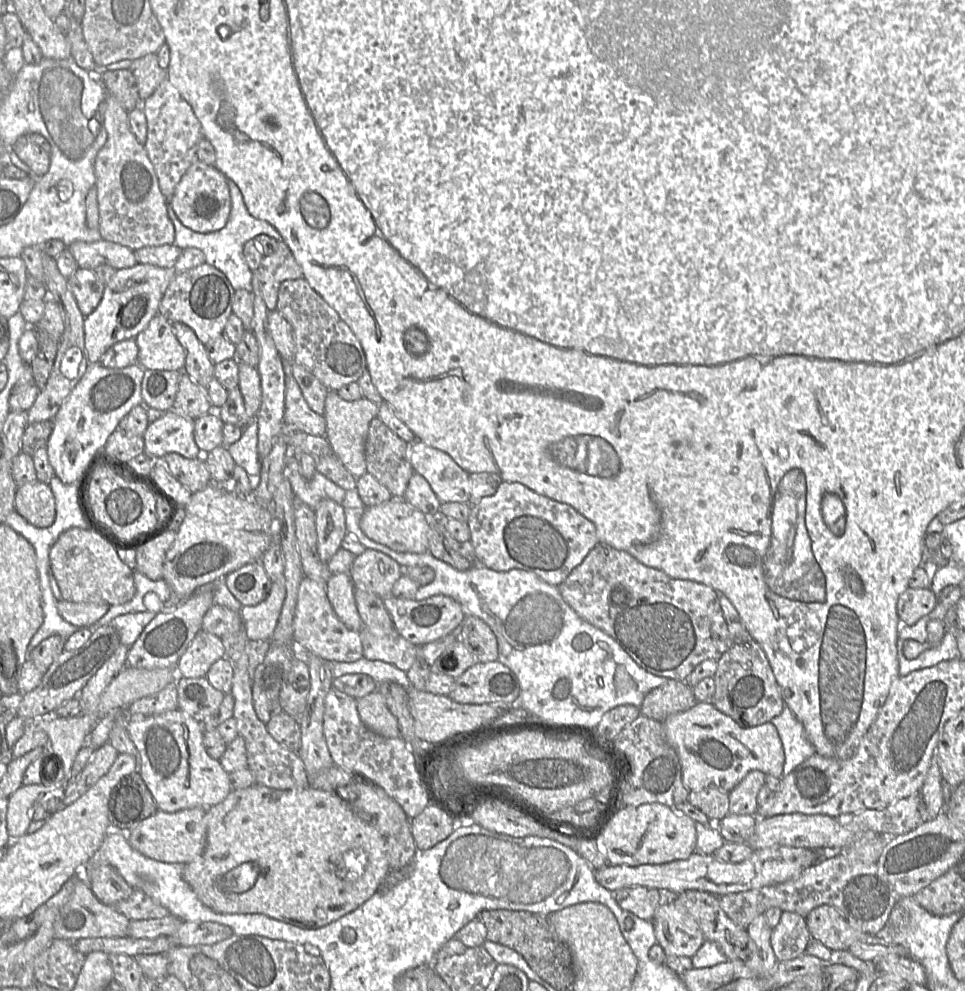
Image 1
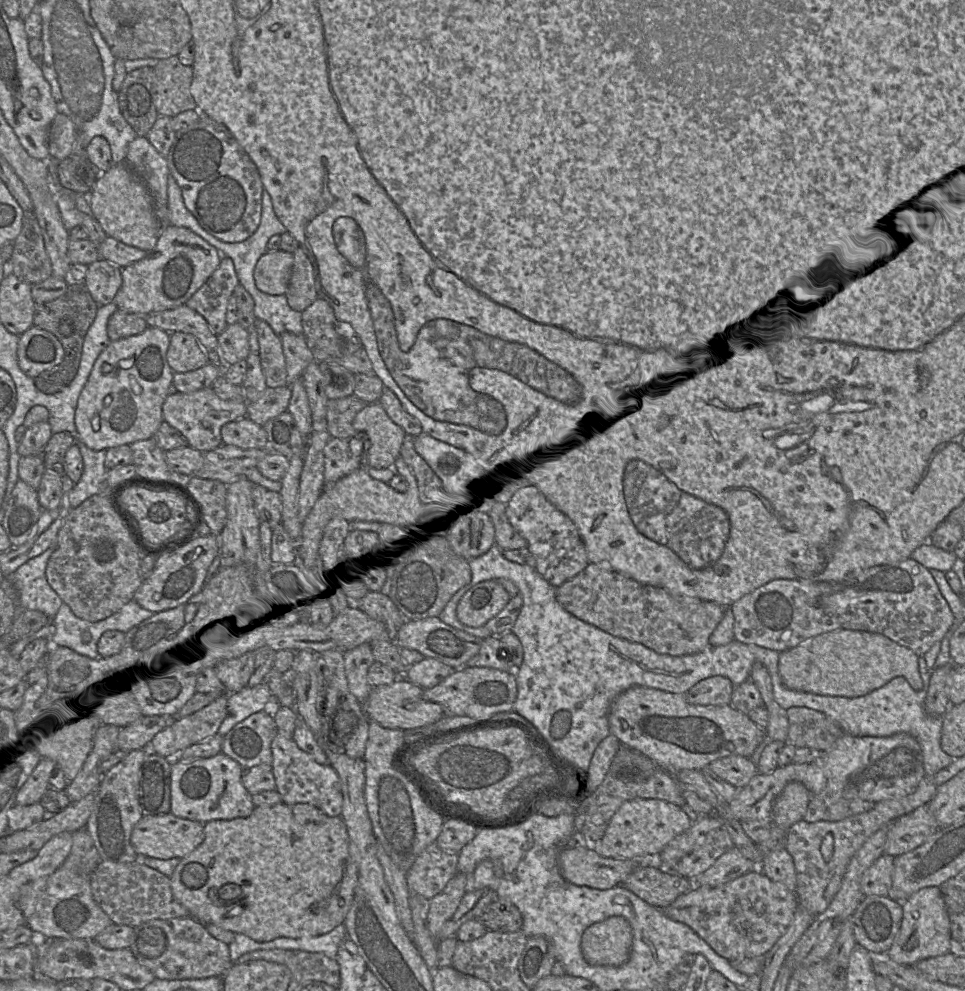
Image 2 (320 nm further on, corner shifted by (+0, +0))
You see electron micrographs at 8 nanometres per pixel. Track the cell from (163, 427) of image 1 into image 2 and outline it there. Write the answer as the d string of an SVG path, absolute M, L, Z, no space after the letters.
M211 388L192 393L176 392L166 397L162 407L163 421L177 429L187 440L187 445L203 453L221 446L221 428L226 423L241 419L247 415L247 402L224 400Z

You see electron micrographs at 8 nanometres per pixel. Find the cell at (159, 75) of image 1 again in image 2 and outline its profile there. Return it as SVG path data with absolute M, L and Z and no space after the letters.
M177 56L159 60L153 67L151 97L159 115L174 117L187 110L196 110L191 95L192 66L183 65Z

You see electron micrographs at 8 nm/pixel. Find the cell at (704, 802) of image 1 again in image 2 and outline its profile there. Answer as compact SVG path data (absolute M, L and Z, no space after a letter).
M731 755L712 762L709 769L720 779L737 789L745 787L757 775L757 767L751 757Z

